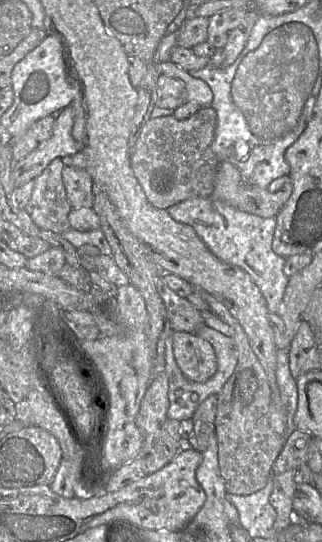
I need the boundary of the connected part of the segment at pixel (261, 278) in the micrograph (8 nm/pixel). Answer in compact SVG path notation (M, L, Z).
M209 197L190 199L194 201L182 204L179 202L166 210L175 221L193 227L207 248L219 260L246 271L263 295L268 311L281 317L282 300L289 277L283 272L286 258L272 250L276 218L263 218L243 212Z

